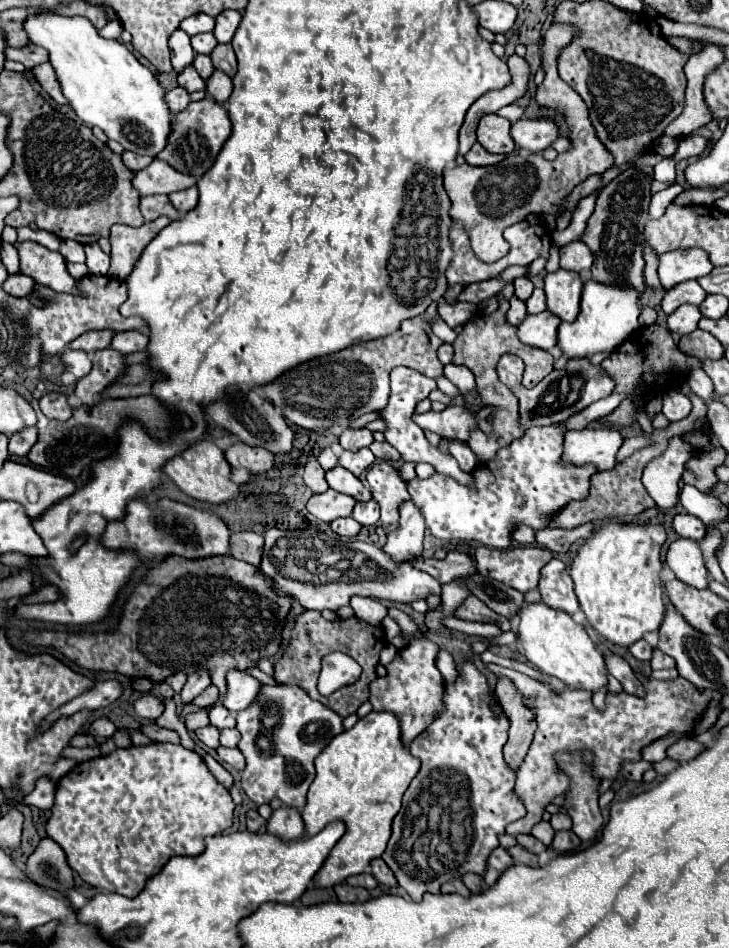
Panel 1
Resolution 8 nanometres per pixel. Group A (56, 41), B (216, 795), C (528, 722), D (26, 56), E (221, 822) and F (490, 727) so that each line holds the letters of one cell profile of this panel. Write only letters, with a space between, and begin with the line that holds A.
A
B E
C
D
F

